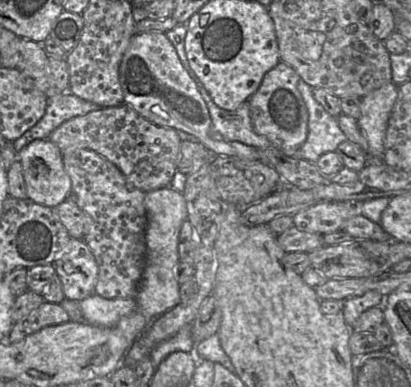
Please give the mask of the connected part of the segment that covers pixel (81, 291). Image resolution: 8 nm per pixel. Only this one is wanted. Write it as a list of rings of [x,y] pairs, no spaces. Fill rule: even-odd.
[[[71,238],[53,265],[65,298],[82,301],[94,293],[98,267],[91,250],[83,240]]]

